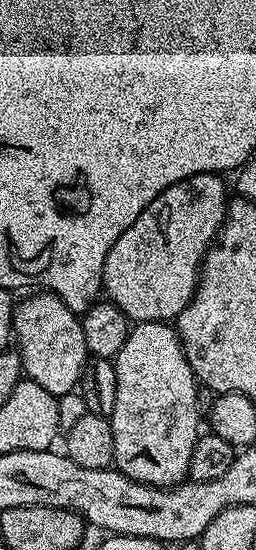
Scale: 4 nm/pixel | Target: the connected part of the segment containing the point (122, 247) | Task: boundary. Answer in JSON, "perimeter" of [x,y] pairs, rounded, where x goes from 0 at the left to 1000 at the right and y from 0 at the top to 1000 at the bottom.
{"perimeter":[[[773,316],[645,342],[645,349],[629,349],[629,356],[613,356],[613,364],[598,364],[598,371],[582,371],[582,378],[566,378],[566,385],[551,385],[551,393],[473,422],[473,429],[457,429],[441,451],[426,451],[402,489],[402,524],[426,547],[457,553],[516,587],[664,587],[695,580],[699,569],[762,536],[777,487],[887,389],[895,338],[871,327],[852,316]]]}

